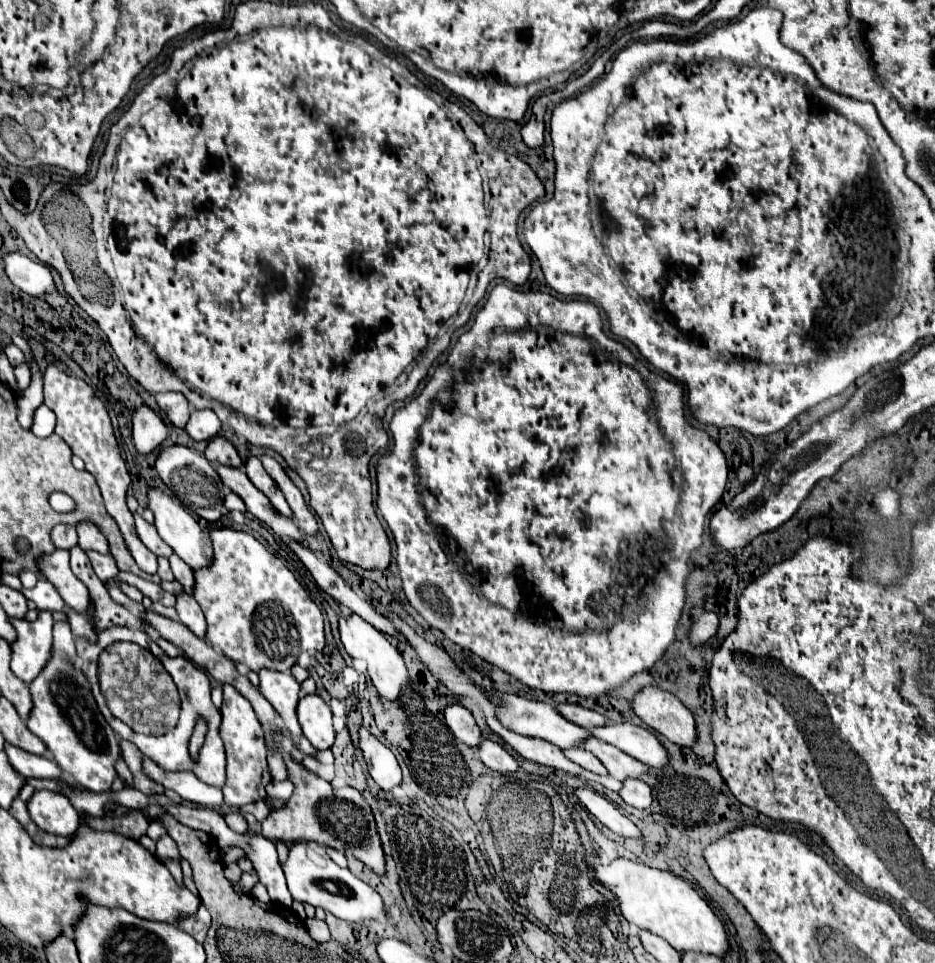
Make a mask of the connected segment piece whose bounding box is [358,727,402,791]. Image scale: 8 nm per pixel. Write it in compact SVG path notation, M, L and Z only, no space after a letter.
M360 727L358 735L360 735L358 747L362 749L368 773L376 781L376 785L386 791L392 789L394 785L400 785L402 771L398 767L394 753L386 745L382 745L366 727Z

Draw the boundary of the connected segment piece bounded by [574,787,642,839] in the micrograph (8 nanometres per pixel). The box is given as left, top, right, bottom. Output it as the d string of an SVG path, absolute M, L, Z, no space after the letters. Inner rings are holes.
M578 787L578 789L574 791L574 795L576 795L578 803L580 803L596 821L600 821L602 825L606 825L610 831L614 831L614 833L618 833L618 835L624 835L624 837L636 837L636 839L642 837L640 831L638 831L638 827L636 827L626 815L622 815L608 799L600 797L596 791L592 791L592 789L588 789L588 787Z

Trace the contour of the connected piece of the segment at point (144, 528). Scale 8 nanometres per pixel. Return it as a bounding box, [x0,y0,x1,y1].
[134,513,172,557]

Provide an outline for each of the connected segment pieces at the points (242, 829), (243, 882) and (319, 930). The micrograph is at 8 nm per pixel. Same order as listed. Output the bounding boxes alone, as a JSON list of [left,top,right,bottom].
[[225,812,248,833],[234,873,258,895],[304,919,330,941]]

